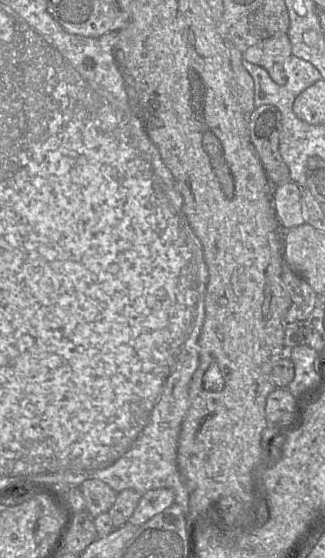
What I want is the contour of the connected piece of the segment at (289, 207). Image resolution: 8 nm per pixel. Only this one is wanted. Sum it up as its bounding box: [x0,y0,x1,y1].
[272,181,306,230]

